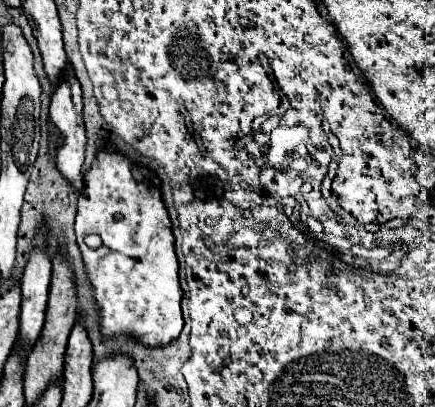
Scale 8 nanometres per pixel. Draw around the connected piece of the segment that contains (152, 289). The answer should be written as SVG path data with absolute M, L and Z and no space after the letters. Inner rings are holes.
M101 150L85 174L85 198L79 198L75 234L99 308L101 336L129 336L145 348L171 344L183 330L183 290L177 278L179 264L173 250L171 220L153 172L131 164L113 150ZM89 234L101 236L103 246L95 250L85 246L83 238Z

